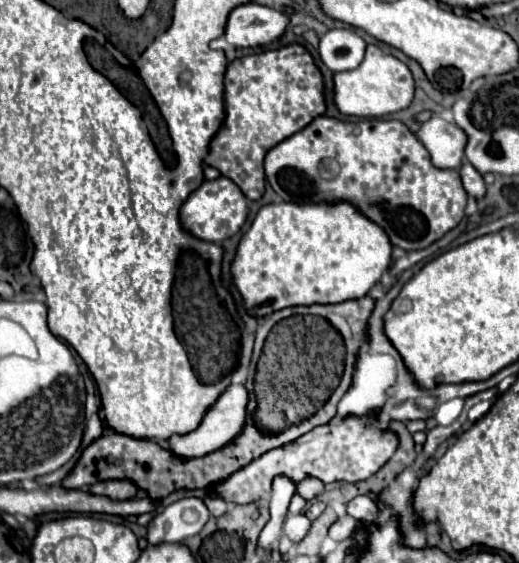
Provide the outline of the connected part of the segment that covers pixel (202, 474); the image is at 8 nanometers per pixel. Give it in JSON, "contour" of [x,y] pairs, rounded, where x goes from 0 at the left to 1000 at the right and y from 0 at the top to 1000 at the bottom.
{"contour":[[[638,702],[638,709],[599,744],[588,744],[588,748],[580,748],[572,755],[561,755],[557,762],[549,762],[541,769],[511,769],[511,766],[495,762],[491,744],[480,737],[468,769],[453,783],[445,783],[441,790],[434,790],[430,798],[422,798],[414,805],[403,805],[403,808],[380,812],[380,815],[337,812],[333,801],[318,798],[314,790],[306,790],[299,783],[256,780],[256,776],[229,773],[229,769],[198,773],[198,776],[183,780],[156,805],[152,819],[145,822],[145,829],[118,854],[118,865],[121,869],[156,869],[156,865],[179,861],[187,854],[249,851],[268,869],[276,869],[287,879],[287,886],[306,886],[306,890],[318,886],[322,879],[329,879],[333,872],[345,872],[345,869],[407,869],[407,865],[414,865],[414,858],[430,858],[430,851],[437,851],[453,837],[468,833],[476,822],[499,815],[507,805],[514,805],[514,801],[522,801],[530,794],[541,794],[549,787],[568,783],[572,776],[595,769],[611,755],[634,751],[645,741],[645,734],[649,734],[649,716],[657,712],[657,705],[661,702]]]}

